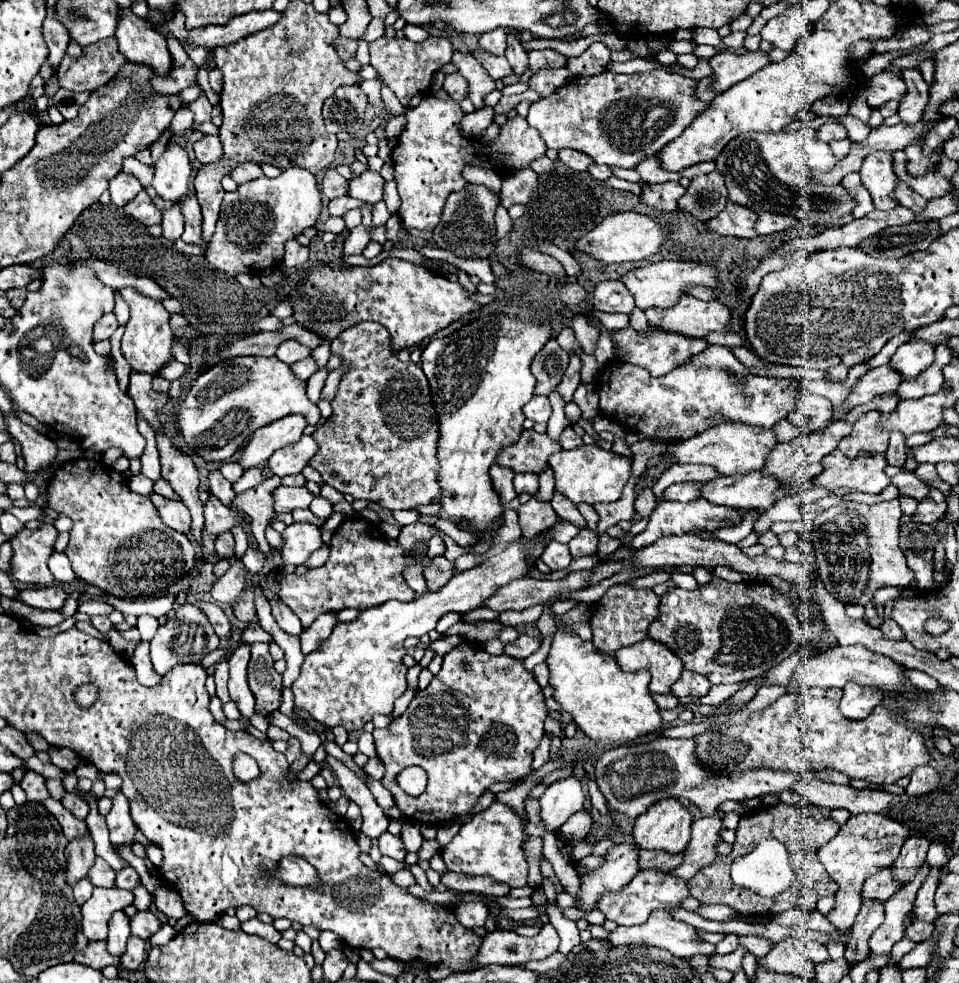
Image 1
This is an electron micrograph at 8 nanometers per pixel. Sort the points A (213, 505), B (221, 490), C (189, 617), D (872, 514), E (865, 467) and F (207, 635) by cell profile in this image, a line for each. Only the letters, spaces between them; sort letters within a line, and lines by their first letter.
A
B
C F
D
E

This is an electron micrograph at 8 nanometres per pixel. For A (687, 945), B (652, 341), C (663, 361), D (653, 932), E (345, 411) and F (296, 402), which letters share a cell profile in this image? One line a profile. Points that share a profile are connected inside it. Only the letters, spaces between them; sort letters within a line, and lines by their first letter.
A D
B C
E
F

